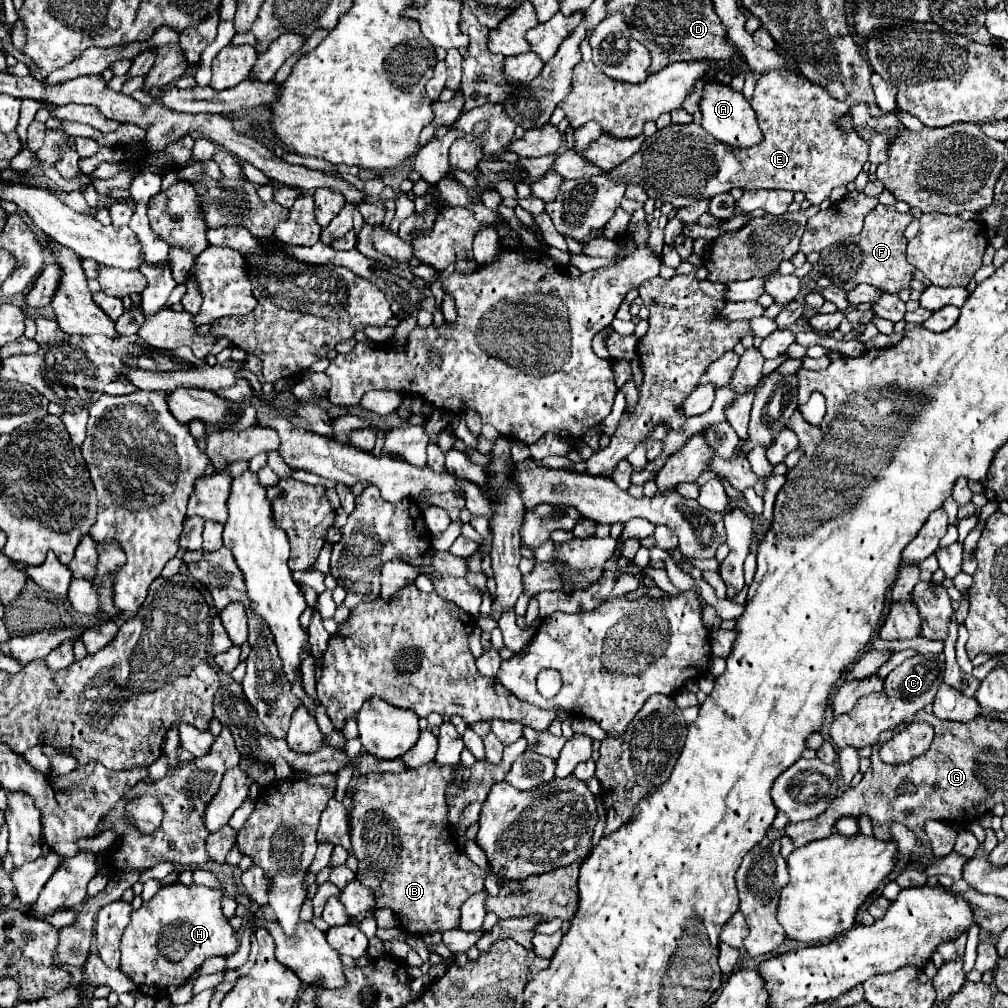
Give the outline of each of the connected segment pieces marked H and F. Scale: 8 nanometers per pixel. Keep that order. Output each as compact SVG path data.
M173 883L161 887L153 899L133 911L121 939L121 971L151 997L171 995L181 987L207 957L237 951L237 931L221 911L221 893L205 885Z
M877 205L869 215L865 217L863 231L851 241L849 245L839 243L825 247L819 257L819 273L829 277L831 283L839 287L855 289L859 283L869 283L877 289L885 289L891 293L899 293L903 287L909 287L913 281L913 267L905 259L907 239L903 235L905 227L913 221L913 213L897 213L895 207Z

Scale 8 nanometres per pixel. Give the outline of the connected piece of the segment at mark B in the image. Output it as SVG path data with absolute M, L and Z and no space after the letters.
M435 761L427 763L419 769L405 769L401 773L367 773L361 775L357 787L351 795L351 843L353 855L359 861L357 879L363 887L373 889L375 895L375 911L391 909L399 919L401 929L407 929L409 935L423 935L429 931L447 931L459 927L459 909L461 905L475 893L485 889L485 871L479 869L467 853L459 847L455 831L449 827L447 819L447 787L455 781L455 771L463 767L457 763L455 767L443 765L439 767Z

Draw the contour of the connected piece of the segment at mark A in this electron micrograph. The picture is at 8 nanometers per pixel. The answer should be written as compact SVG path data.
M707 81L703 87L703 97L699 103L701 115L703 115L703 123L701 127L713 135L717 141L735 147L735 149L747 149L747 147L755 147L763 141L763 133L759 129L757 123L757 115L753 111L753 107L745 101L743 93L731 89L729 85L719 85L719 83L711 83Z

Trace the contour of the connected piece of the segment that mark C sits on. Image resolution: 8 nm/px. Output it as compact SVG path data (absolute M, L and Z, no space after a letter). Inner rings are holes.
M915 655L905 659L899 667L895 667L889 677L883 683L883 691L881 693L871 693L863 699L859 699L859 703L845 715L839 715L831 729L831 741L835 747L843 749L847 745L851 747L867 747L867 745L875 745L879 735L887 729L895 729L899 723L903 723L905 719L911 719L915 715L915 711L925 709L925 705L933 703L933 697L939 689L939 685L943 683L943 671L945 671L945 657L941 655Z

